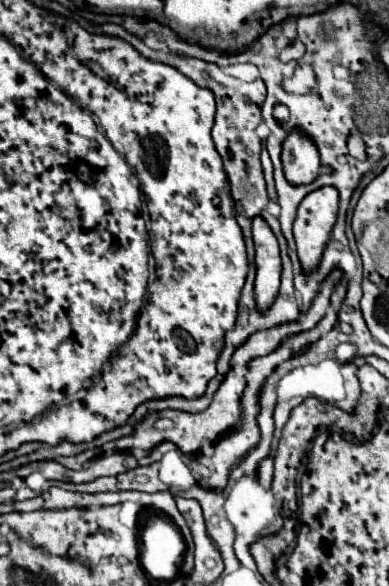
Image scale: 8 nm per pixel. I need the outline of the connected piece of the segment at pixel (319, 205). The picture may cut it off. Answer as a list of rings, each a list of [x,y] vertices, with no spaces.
[[[331,186],[317,188],[301,200],[293,224],[293,234],[297,242],[297,254],[305,270],[311,270],[319,264],[331,228],[337,220],[337,210],[339,190]]]

